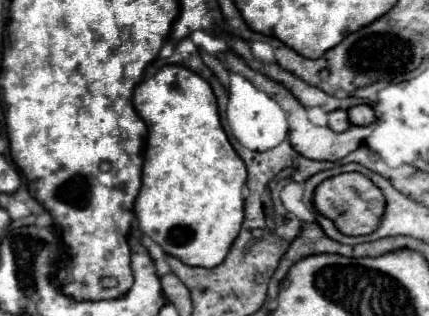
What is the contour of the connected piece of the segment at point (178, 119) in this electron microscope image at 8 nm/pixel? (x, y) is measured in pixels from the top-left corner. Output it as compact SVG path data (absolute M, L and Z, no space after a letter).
M163 66L151 80L145 80L135 88L133 106L149 130L143 162L143 186L133 206L141 232L157 242L165 254L175 256L187 266L219 266L241 230L247 170L221 126L211 86L185 66Z

